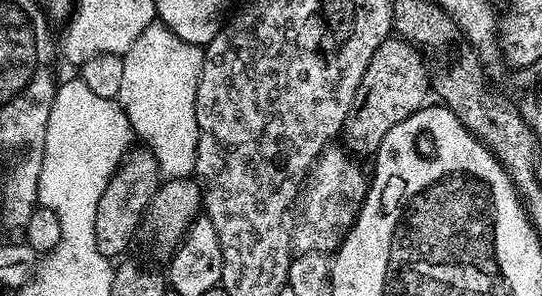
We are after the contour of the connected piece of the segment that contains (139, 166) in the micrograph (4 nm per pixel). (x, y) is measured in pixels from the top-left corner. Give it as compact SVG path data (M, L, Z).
M134 148L125 158L121 168L107 183L107 191L103 191L103 199L99 199L99 211L95 215L97 250L104 257L120 258L122 256L120 253L132 243L137 228L140 225L142 228L143 218L146 216L149 204L153 201L153 196L157 194L162 181L157 159L148 148Z

